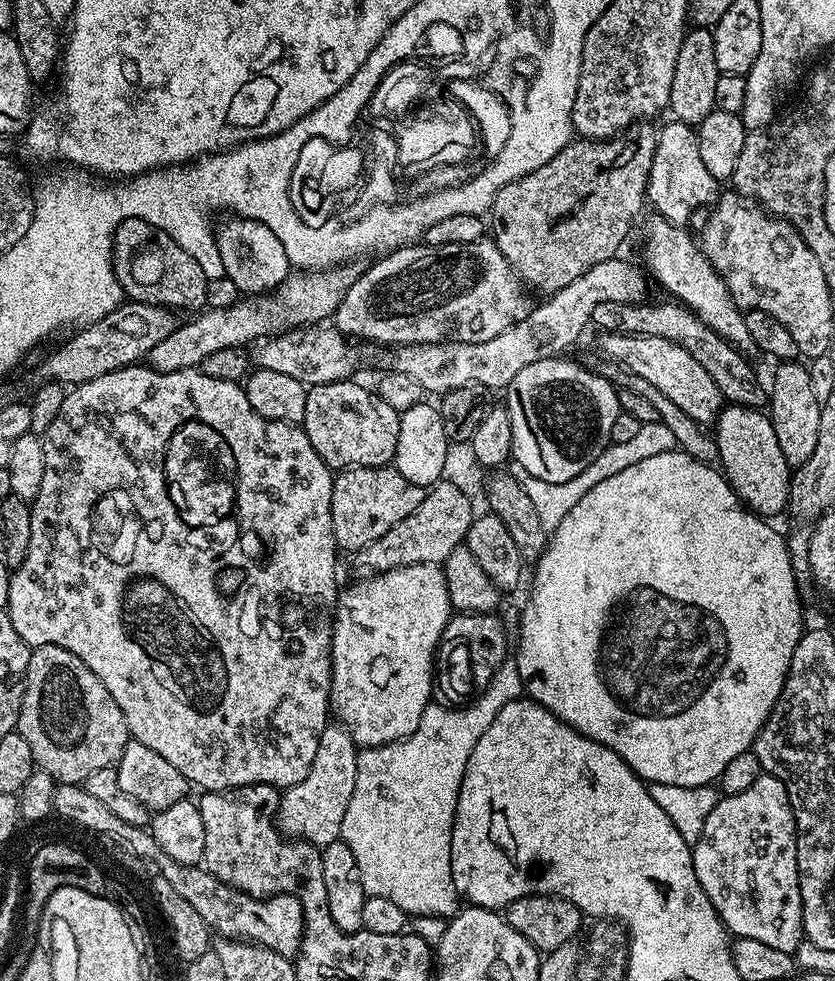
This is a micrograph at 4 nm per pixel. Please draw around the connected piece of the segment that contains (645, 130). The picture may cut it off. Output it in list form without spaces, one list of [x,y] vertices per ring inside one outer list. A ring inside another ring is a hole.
[[[652,122],[632,124],[626,131],[608,140],[573,139],[546,166],[528,172],[521,180],[511,180],[497,194],[494,215],[500,219],[500,229],[494,233],[496,245],[510,266],[525,285],[537,288],[543,294],[551,294],[570,286],[574,278],[582,278],[590,266],[606,262],[617,255],[624,244],[636,215],[646,208],[650,166],[654,162],[654,150],[658,135]]]

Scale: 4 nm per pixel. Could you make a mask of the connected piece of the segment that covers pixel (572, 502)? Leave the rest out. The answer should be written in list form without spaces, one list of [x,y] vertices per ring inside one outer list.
[[[655,420],[649,424],[641,424],[638,434],[633,436],[632,440],[609,444],[606,450],[602,450],[602,454],[598,454],[598,458],[594,458],[594,462],[590,462],[590,466],[586,466],[586,470],[582,470],[582,474],[574,474],[574,478],[570,478],[570,482],[542,482],[542,478],[534,478],[525,471],[519,473],[518,479],[520,485],[526,490],[530,502],[534,502],[534,510],[538,510],[538,518],[542,522],[542,526],[554,530],[562,522],[562,518],[566,518],[566,514],[570,514],[570,510],[574,510],[578,498],[582,498],[582,494],[586,494],[586,490],[598,486],[598,482],[606,482],[606,478],[634,466],[634,462],[642,462],[642,458],[654,458],[654,454],[671,452],[676,447],[676,439],[674,434],[670,434],[670,426],[660,420]]]

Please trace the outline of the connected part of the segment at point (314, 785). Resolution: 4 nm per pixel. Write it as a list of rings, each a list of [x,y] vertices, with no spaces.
[[[339,722],[329,723],[318,738],[318,751],[310,774],[292,788],[283,789],[280,809],[276,811],[276,823],[285,837],[304,840],[307,844],[323,846],[340,839],[342,818],[346,818],[346,806],[354,798],[354,774],[358,770],[356,754],[358,745]]]

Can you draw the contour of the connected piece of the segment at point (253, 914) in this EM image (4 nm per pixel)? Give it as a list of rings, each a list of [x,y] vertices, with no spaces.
[[[57,784],[54,802],[52,803],[55,815],[85,828],[88,832],[105,832],[108,836],[117,836],[124,843],[128,852],[133,852],[140,862],[147,862],[170,886],[174,886],[174,894],[178,898],[186,898],[198,914],[208,923],[217,937],[230,940],[243,940],[262,948],[274,950],[282,956],[296,958],[301,955],[304,942],[304,911],[296,896],[265,896],[257,898],[248,896],[244,892],[222,883],[218,877],[212,875],[207,868],[194,864],[179,864],[170,858],[154,842],[151,831],[148,828],[130,826],[130,822],[122,822],[122,818],[116,817],[109,808],[94,794],[87,792],[78,784]]]

